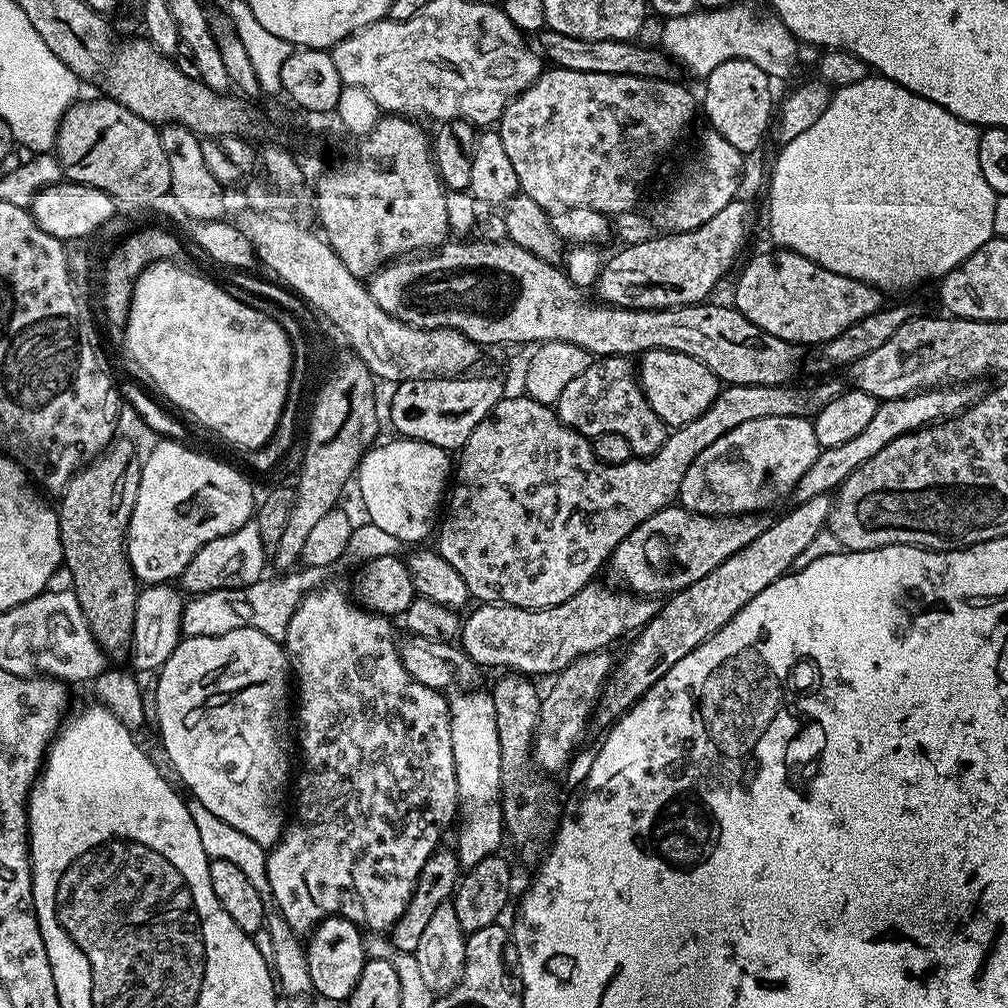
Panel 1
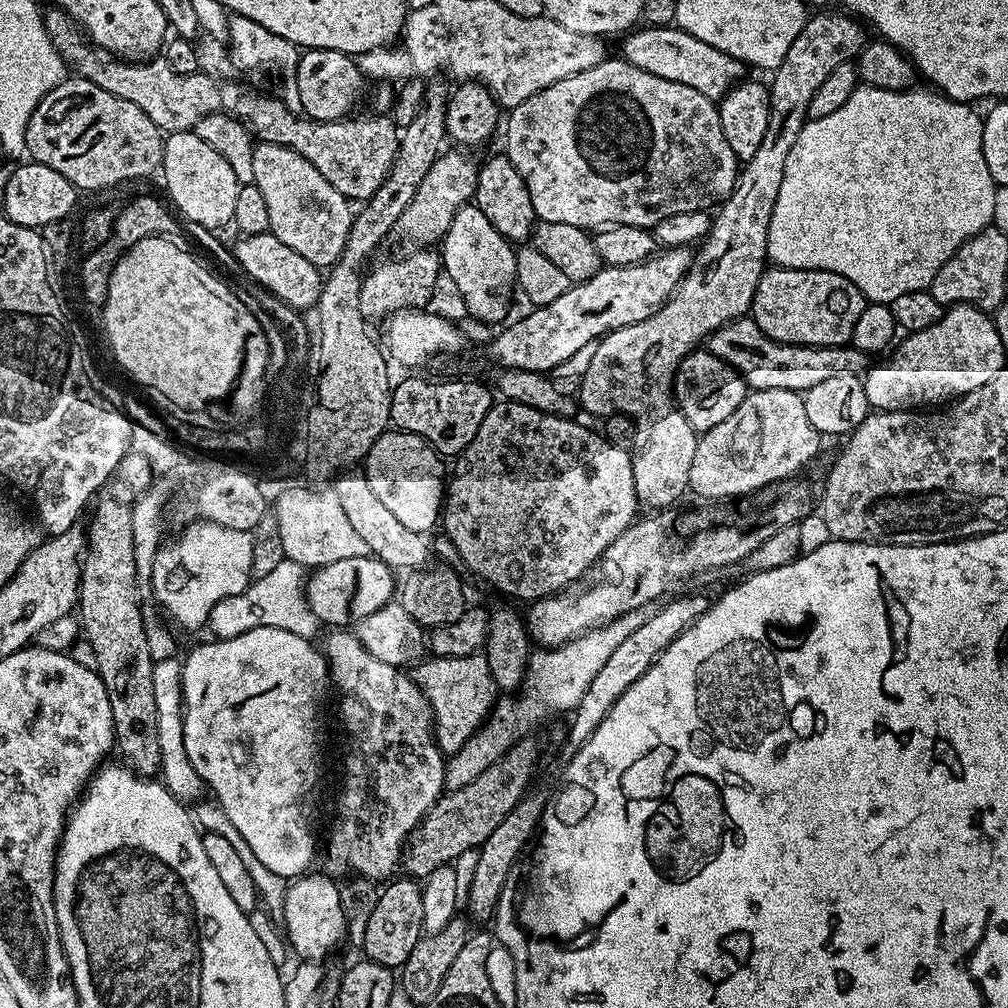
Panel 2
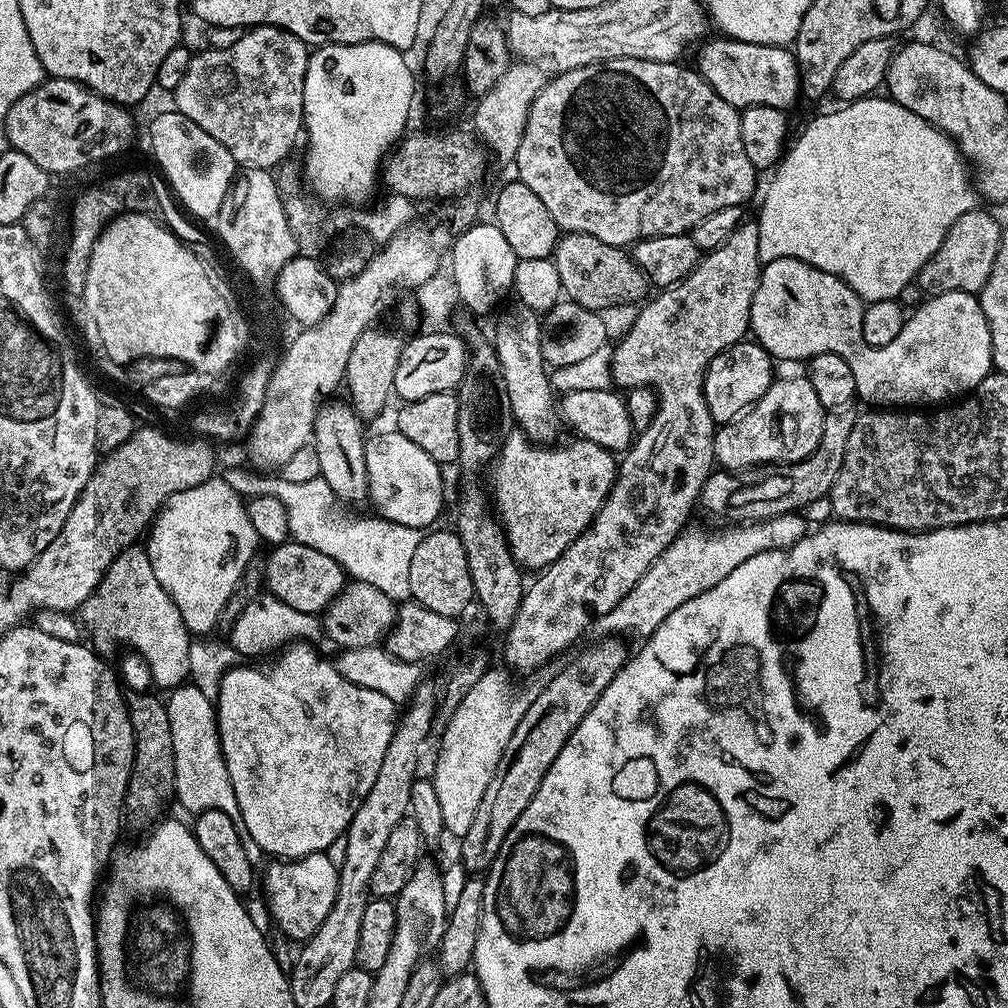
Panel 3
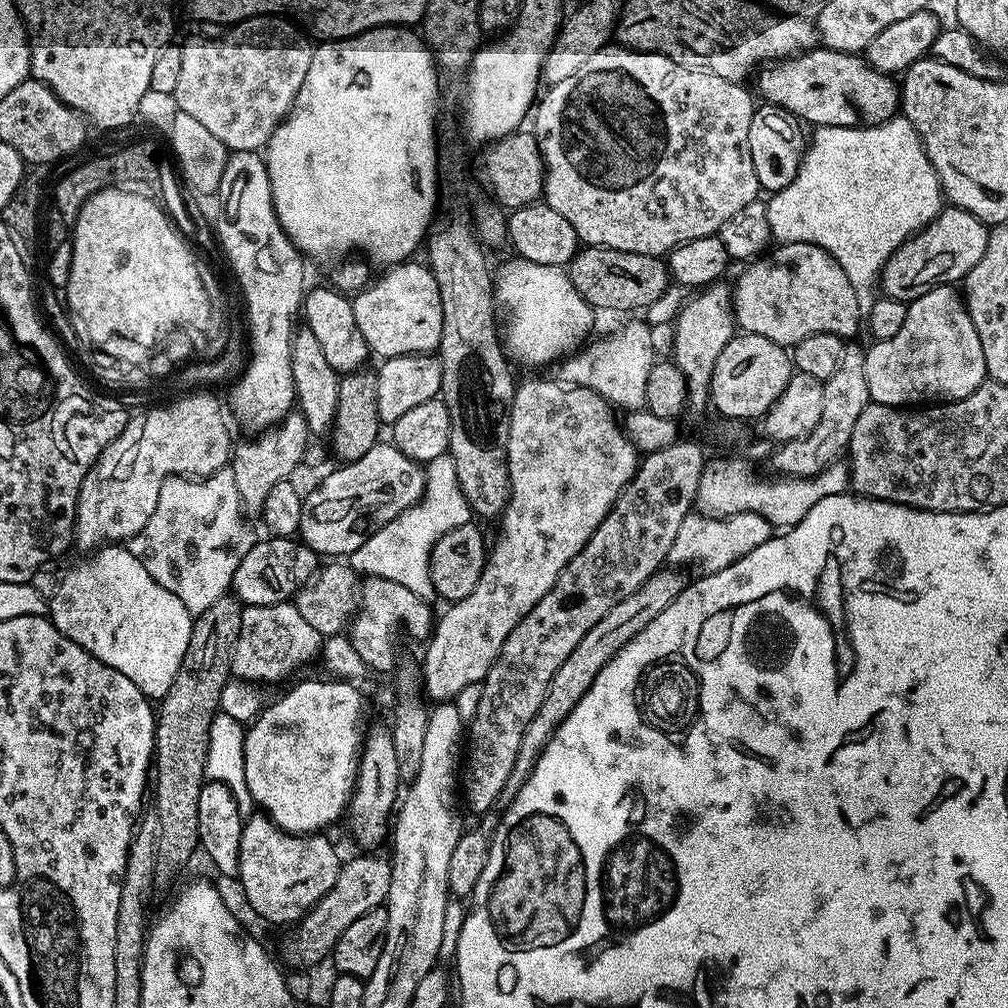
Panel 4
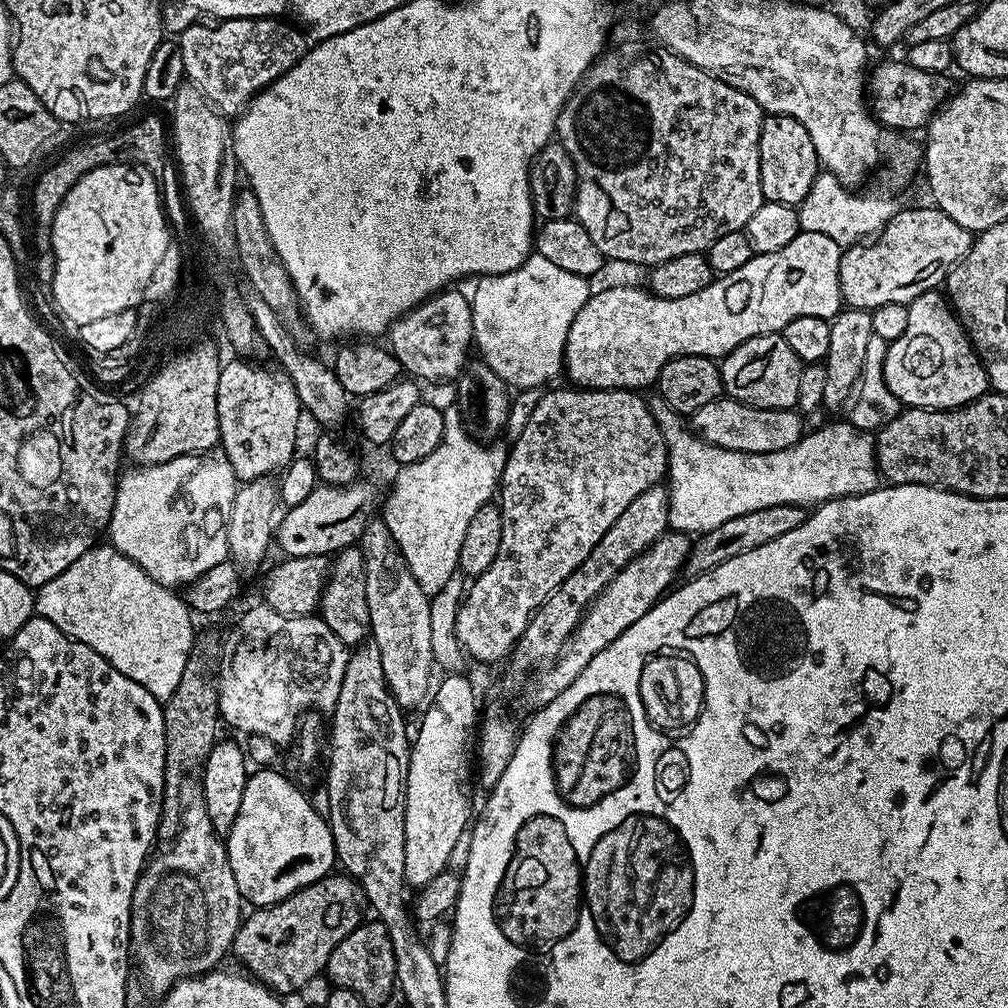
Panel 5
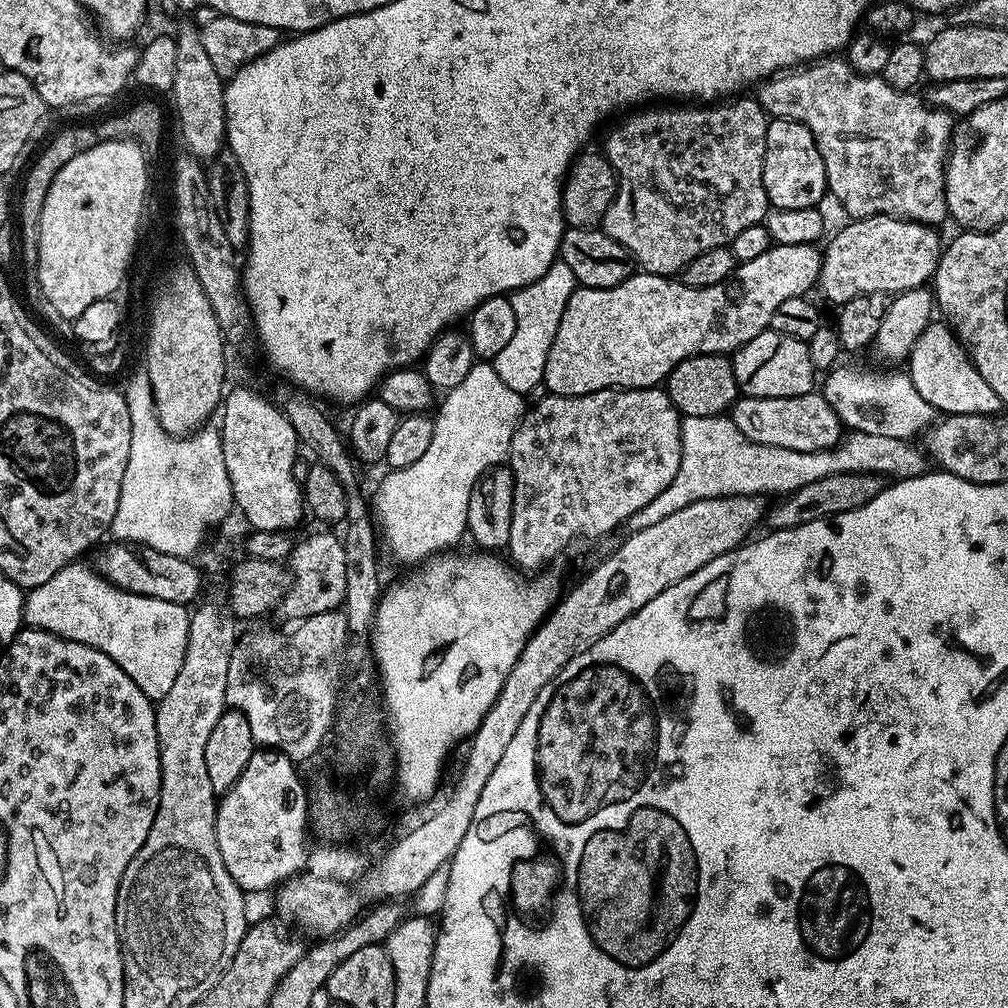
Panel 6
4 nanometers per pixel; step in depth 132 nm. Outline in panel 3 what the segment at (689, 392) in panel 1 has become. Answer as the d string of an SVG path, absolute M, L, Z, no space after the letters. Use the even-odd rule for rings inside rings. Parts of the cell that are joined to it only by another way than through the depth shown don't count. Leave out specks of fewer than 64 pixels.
M748 338L739 344L731 344L713 358L704 372L704 397L717 425L728 424L760 401L762 394L766 394L774 382L772 367L774 361L766 349Z

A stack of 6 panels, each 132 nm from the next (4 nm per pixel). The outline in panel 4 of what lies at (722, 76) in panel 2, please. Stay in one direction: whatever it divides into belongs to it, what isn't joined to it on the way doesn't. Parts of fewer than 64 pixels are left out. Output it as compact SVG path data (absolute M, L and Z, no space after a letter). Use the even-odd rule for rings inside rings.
M823 46L801 51L799 56L768 62L755 73L754 92L765 104L782 106L790 110L805 125L816 128L869 128L892 119L901 111L900 84L889 73L879 72L869 66L863 55L854 52L835 52Z

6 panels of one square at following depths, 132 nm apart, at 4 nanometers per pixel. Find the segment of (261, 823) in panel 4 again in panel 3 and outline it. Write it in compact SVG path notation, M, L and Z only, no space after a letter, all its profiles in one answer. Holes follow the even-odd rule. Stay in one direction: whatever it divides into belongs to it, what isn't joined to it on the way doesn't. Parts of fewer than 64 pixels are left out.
M315 852L303 856L301 860L277 859L264 872L262 895L268 901L268 913L271 914L275 927L280 927L292 940L309 940L318 926L326 922L330 906L334 906L340 873L337 861L330 857L323 852Z

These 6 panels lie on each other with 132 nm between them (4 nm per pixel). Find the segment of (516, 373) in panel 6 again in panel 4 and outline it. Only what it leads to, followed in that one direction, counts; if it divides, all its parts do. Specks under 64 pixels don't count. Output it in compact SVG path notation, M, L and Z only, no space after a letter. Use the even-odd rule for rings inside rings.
M517 256L511 259L497 269L494 284L494 298L506 311L507 355L526 366L542 366L577 351L594 326L595 309L574 289L562 266L543 266Z

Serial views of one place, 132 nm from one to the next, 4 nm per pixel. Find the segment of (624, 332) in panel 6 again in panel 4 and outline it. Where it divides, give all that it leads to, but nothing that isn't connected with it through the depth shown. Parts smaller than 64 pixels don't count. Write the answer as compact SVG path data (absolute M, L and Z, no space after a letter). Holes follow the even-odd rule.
M798 242L797 244L780 244L767 254L751 261L748 268L732 288L732 311L736 313L737 325L745 333L753 336L765 336L770 342L778 342L791 346L802 342L802 338L810 338L810 334L834 334L852 338L862 328L862 313L858 306L856 288L846 278L846 270L838 264L826 250L813 244Z

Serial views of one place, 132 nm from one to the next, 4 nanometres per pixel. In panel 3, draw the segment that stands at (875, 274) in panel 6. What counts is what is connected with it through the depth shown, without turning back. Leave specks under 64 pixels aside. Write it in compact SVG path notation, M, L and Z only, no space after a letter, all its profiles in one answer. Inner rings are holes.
M977 206L966 214L962 214L962 218L958 218L958 222L954 222L954 226L950 226L950 234L946 234L942 246L938 246L934 258L930 258L930 262L926 262L926 266L922 266L918 277L918 285L920 284L920 288L924 291L924 294L928 296L937 296L938 294L946 294L947 292L979 294L984 289L986 278L990 278L990 270L994 266L994 258L998 258L1002 225L990 213L983 212L982 208Z

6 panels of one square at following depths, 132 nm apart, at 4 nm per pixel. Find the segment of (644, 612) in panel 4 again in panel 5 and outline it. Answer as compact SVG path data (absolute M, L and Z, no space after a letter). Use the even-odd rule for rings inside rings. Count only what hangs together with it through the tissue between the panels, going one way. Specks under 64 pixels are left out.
M801 505L766 506L763 510L750 510L750 514L738 514L738 518L730 518L730 522L722 522L722 526L714 526L714 530L701 532L692 540L692 549L688 551L688 561L682 569L685 577L701 576L714 566L722 566L722 562L730 562L730 558L738 558L738 554L746 554L749 550L758 550L758 546L766 546L766 542L774 542L774 538L782 538L782 534L790 534L790 530L798 530L806 519L806 512Z

